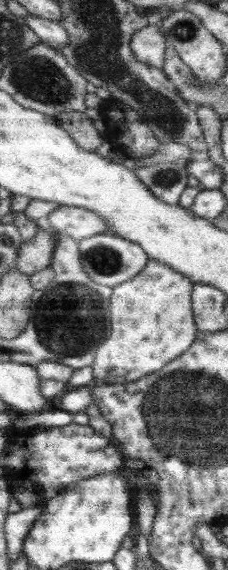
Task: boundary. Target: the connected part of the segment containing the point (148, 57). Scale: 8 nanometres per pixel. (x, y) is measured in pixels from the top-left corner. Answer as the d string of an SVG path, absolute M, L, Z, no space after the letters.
M147 25L131 37L130 48L137 60L161 70L164 67L166 41L159 25Z

